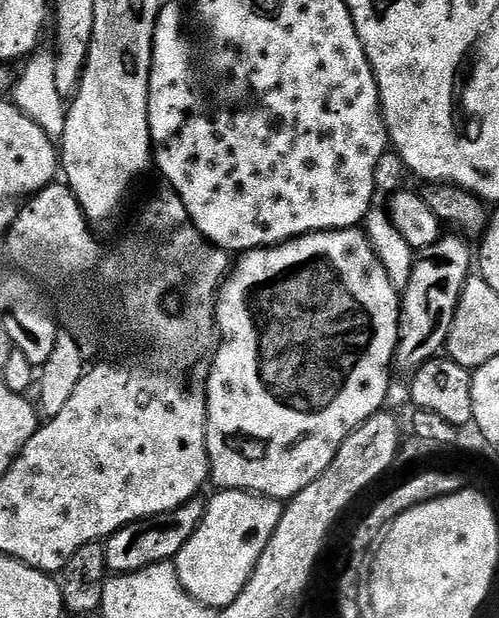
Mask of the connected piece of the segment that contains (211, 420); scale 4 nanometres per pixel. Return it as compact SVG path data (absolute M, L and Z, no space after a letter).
M347 227L347 228L346 228L346 229L342 229L342 230L341 230L341 231L319 231L319 232L318 232L318 233L314 233L314 234L313 234L313 235L303 235L303 236L302 236L302 237L298 237L298 238L297 238L297 239L291 239L291 241L289 241L289 242L288 242L288 243L280 243L280 244L278 244L278 245L277 245L277 247L260 247L260 248L259 248L259 249L258 249L258 250L256 250L256 251L245 251L245 252L243 252L243 254L241 254L241 255L240 255L240 256L239 256L239 258L237 258L237 259L240 259L240 260L238 260L238 261L237 261L237 263L236 263L236 260L235 260L235 263L234 263L234 266L233 266L233 267L232 267L232 268L231 268L231 271L230 271L230 274L229 274L229 276L228 276L228 278L227 278L227 279L225 279L225 281L224 281L224 286L223 286L223 287L221 287L221 288L220 288L220 293L219 293L219 295L217 295L217 297L216 297L216 329L217 329L217 332L218 332L218 342L217 342L217 343L216 343L216 344L215 344L215 347L214 347L214 354L213 354L213 357L212 357L212 368L210 368L210 370L208 370L208 400L207 400L207 401L206 401L206 449L207 449L207 450L208 450L208 474L209 474L209 476L210 476L210 483L211 483L211 486L213 486L213 485L214 485L214 486L213 486L213 488L216 488L216 489L219 489L219 490L221 490L221 491L253 491L253 493L255 493L255 495L265 495L265 497L267 497L267 499L279 499L279 500L281 500L281 501L287 501L287 500L290 500L290 499L292 499L292 498L293 498L293 497L295 497L295 496L296 496L296 494L298 494L298 493L299 493L299 492L300 492L300 491L301 491L301 490L302 490L302 489L306 489L306 485L310 485L310 484L311 484L311 483L312 483L312 482L314 482L314 481L315 481L315 479L317 479L317 478L318 478L318 477L319 477L319 475L321 475L321 474L322 474L322 472L323 472L323 471L325 471L325 470L326 470L326 469L327 469L327 467L328 467L328 466L329 466L329 465L330 465L330 461L334 461L334 457L335 457L335 456L336 456L336 454L337 454L337 453L338 453L338 449L339 449L339 448L340 448L340 446L341 446L341 445L342 445L342 441L346 441L346 437L350 437L350 433L354 433L354 429L358 429L358 425L362 425L362 424L363 424L363 423L364 423L364 422L365 422L365 421L366 421L366 420L367 420L367 419L368 419L368 418L369 418L369 417L371 417L371 415L378 415L378 414L381 414L381 411L382 411L382 408L383 408L383 407L380 407L380 406L382 406L382 405L383 405L383 403L384 403L384 402L386 402L386 401L387 401L387 399L388 399L388 367L389 367L389 371L390 371L390 366L391 366L391 365L392 365L392 364L393 364L393 361L394 361L394 354L395 354L395 351L396 351L396 345L397 345L397 341L398 341L398 333L399 333L399 332L400 332L400 308L401 308L401 306L402 306L402 295L401 295L401 292L400 292L400 291L399 291L399 290L398 290L398 289L397 289L397 287L396 287L396 286L394 286L394 285L393 285L393 284L392 284L392 282L391 282L391 281L390 281L390 277L386 277L386 269L385 269L385 268L384 268L384 266L383 266L383 265L382 265L382 261L381 261L381 260L380 260L380 259L379 259L379 257L377 257L377 255L376 255L376 250L375 250L375 249L374 249L374 248L373 248L373 247L372 247L372 243L371 243L371 242L370 242L370 241L369 241L369 239L368 239L368 237L367 237L367 234L365 234L365 232L364 232L364 231L363 231L363 230L360 230L360 229L357 229L357 228L354 228L354 227Z

